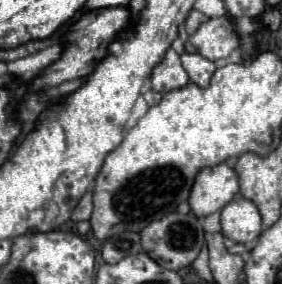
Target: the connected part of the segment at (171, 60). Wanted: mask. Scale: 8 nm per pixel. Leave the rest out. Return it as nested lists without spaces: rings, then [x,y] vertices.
[[[168,48],[162,62],[152,70],[152,90],[156,92],[170,92],[174,88],[182,88],[188,84],[188,74],[180,64],[180,56]]]

